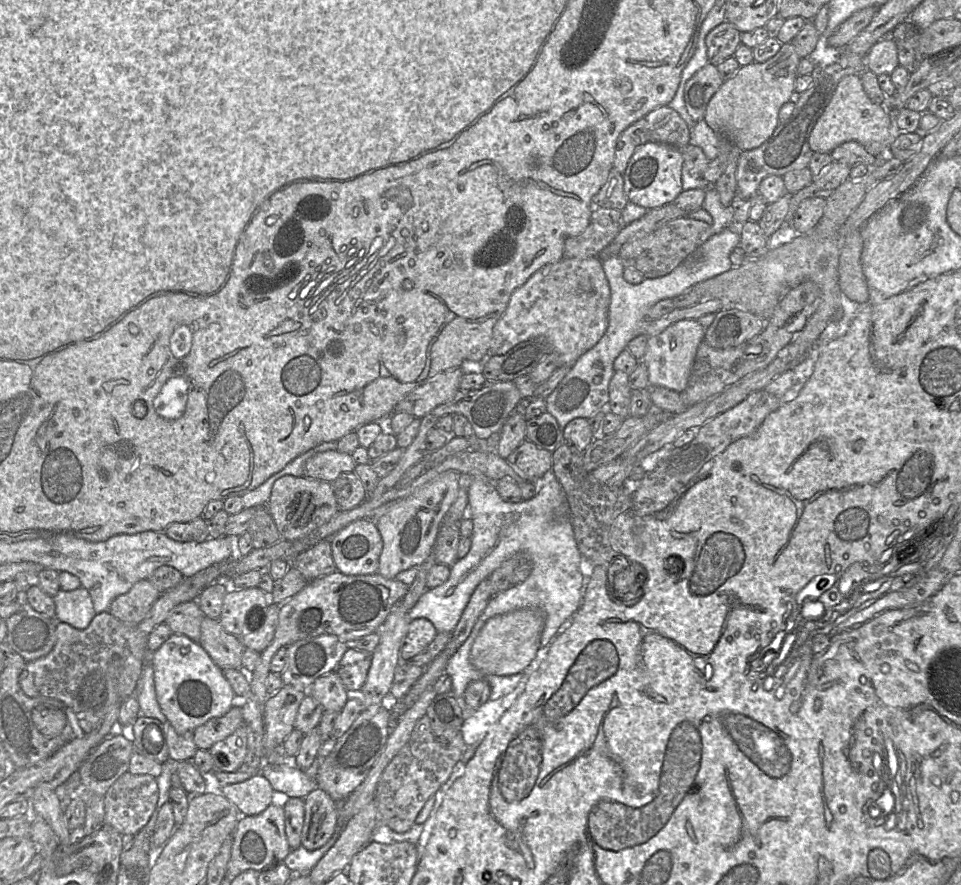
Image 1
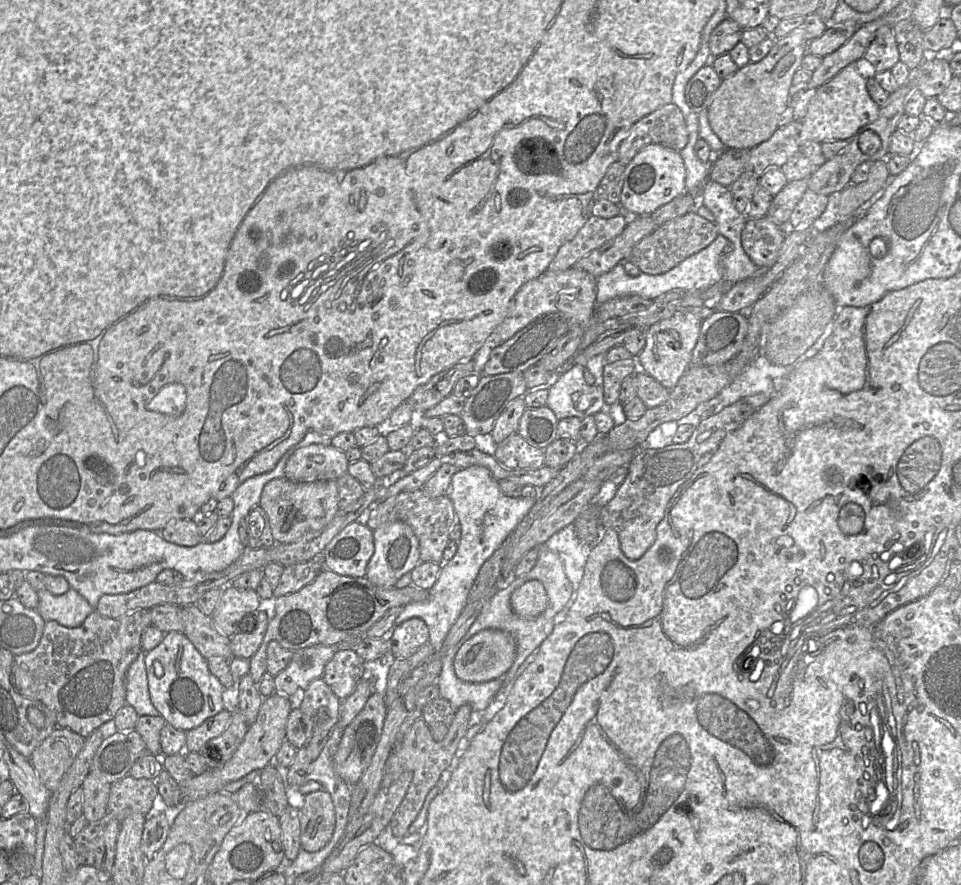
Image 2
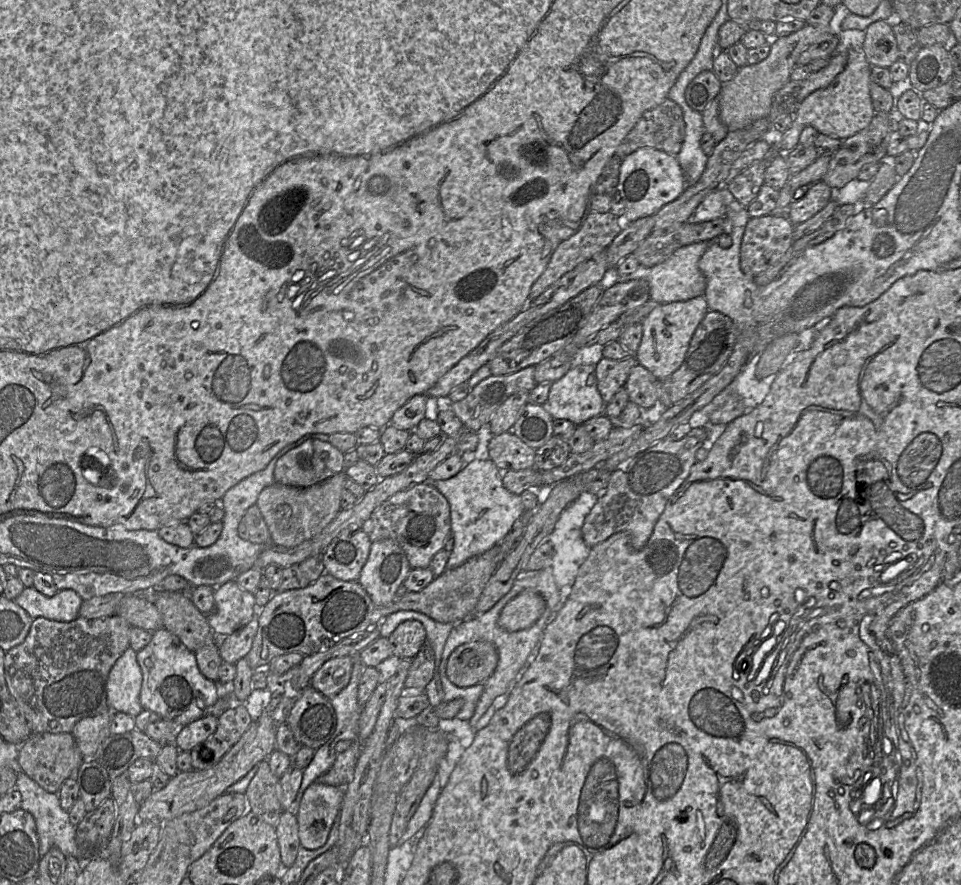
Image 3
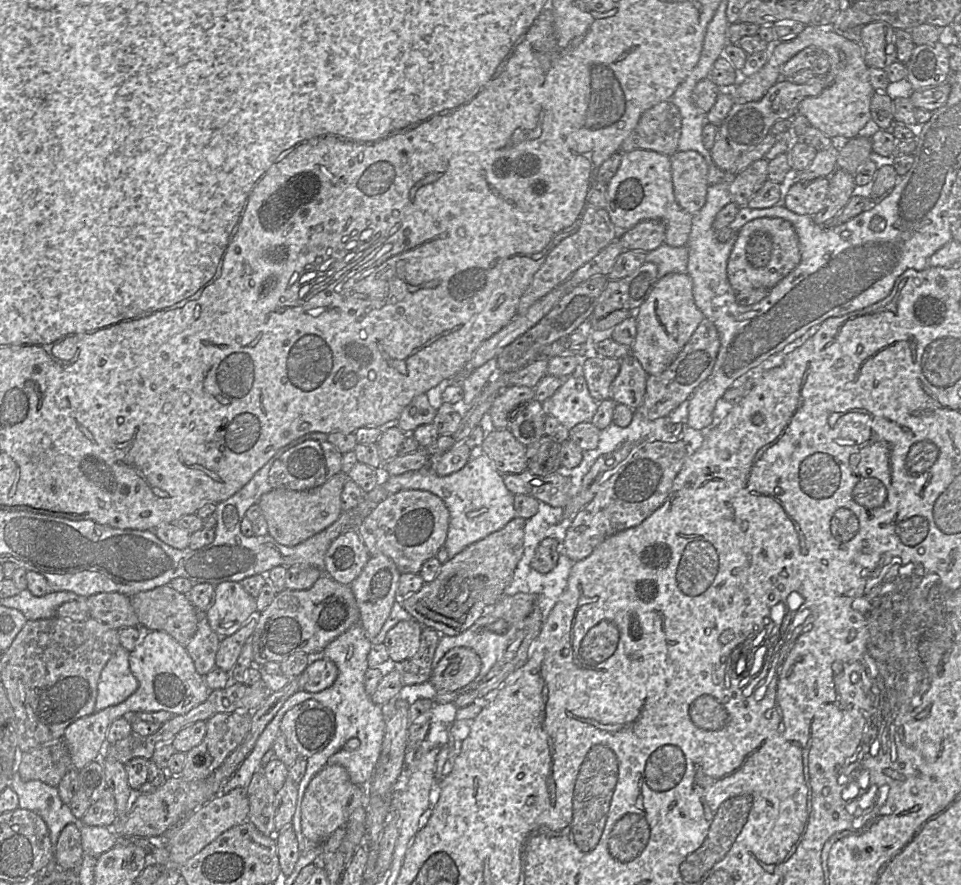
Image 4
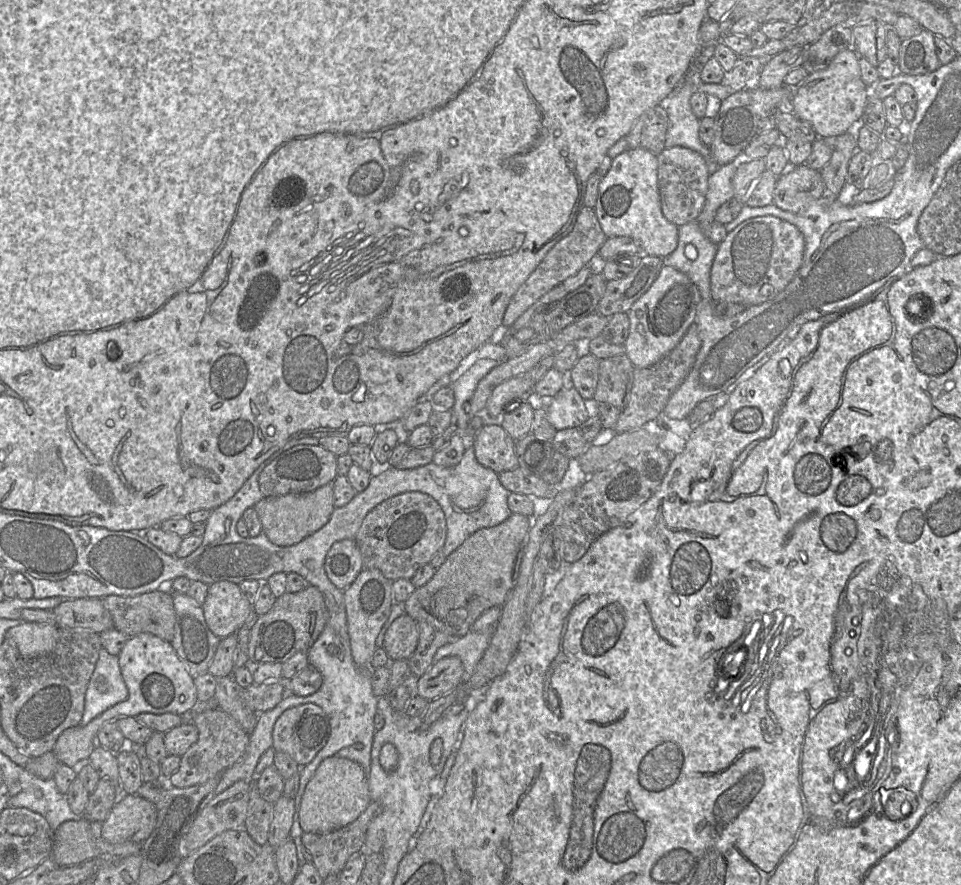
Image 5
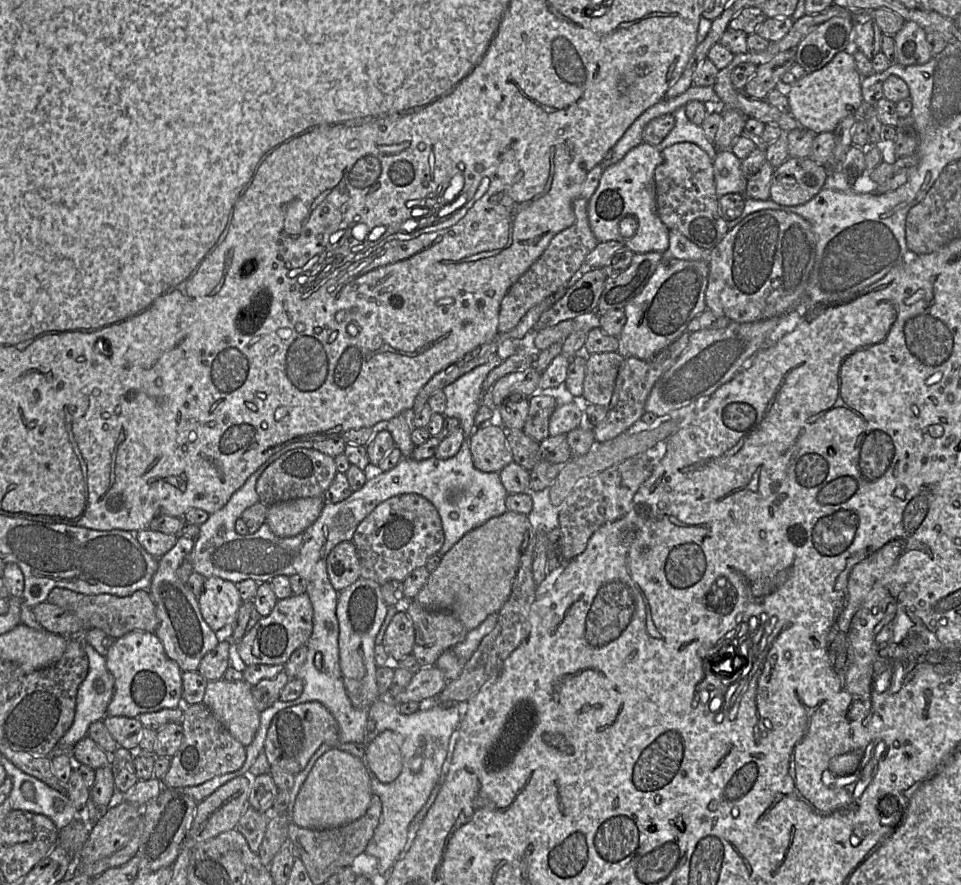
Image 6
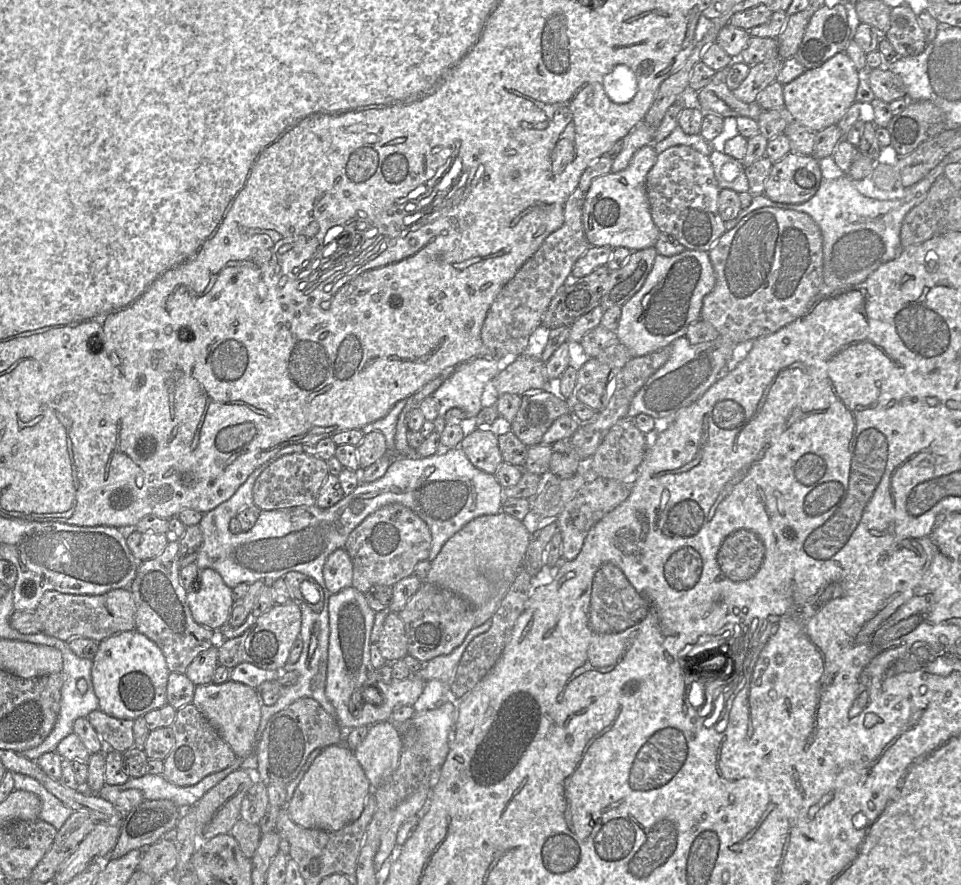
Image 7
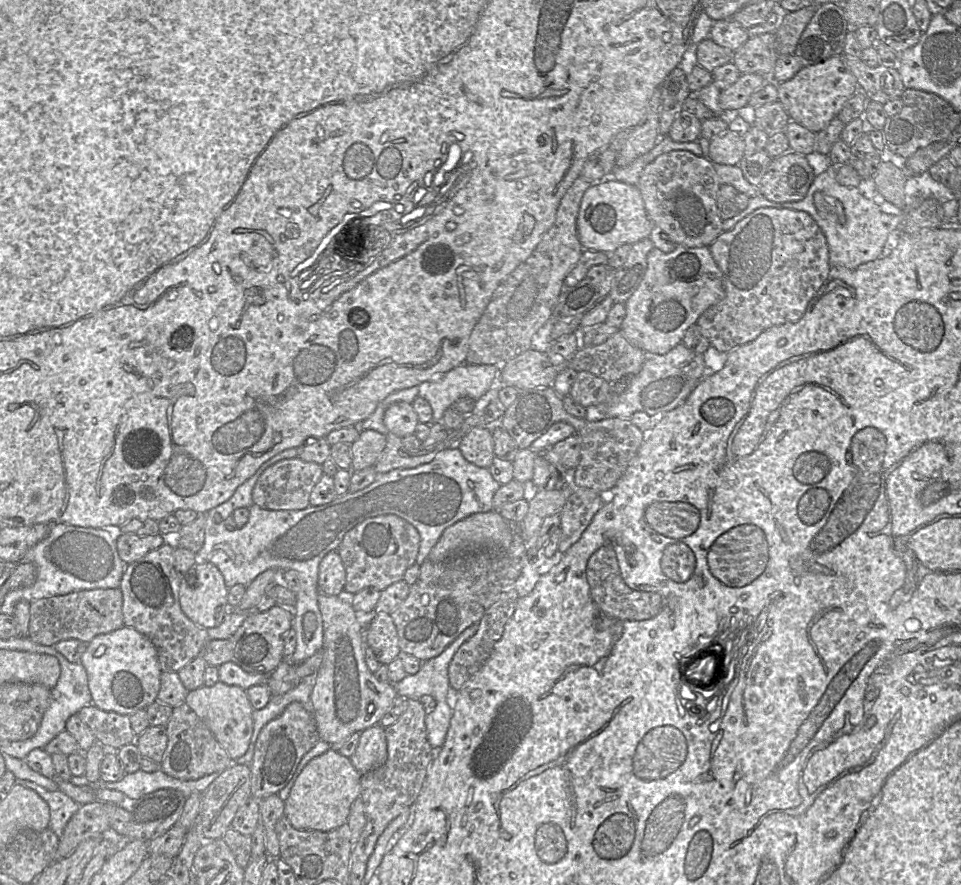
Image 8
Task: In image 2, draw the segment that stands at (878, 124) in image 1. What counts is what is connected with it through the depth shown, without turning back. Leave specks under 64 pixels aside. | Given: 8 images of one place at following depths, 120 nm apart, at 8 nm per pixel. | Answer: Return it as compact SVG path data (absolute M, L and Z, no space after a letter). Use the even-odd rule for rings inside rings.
M851 63L814 91L808 102L803 126L797 138L800 148L810 140L819 143L830 140L849 140L861 127L878 118L880 107L867 92L866 71L868 70L862 63Z

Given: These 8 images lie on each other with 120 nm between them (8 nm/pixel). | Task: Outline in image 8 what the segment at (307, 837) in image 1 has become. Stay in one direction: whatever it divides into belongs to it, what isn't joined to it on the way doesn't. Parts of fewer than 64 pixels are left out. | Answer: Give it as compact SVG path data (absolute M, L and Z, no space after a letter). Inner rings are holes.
M331 748L311 759L296 779L284 804L284 815L297 830L331 831L343 825L348 818L350 806L360 796L361 774L353 767L349 758L341 755L338 748Z

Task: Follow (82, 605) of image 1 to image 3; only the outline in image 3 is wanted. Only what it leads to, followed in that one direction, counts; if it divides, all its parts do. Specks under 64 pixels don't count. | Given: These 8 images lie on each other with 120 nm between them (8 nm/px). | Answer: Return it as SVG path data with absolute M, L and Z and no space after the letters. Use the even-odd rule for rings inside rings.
M28 587L14 600L33 619L46 618L58 622L70 622L79 617L83 599L71 589L59 590L54 596L47 597Z

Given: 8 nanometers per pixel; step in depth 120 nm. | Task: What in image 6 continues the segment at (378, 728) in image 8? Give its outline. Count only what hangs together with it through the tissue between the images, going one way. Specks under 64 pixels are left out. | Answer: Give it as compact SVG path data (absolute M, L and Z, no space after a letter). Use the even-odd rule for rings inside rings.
M384 730L365 746L367 767L383 784L393 782L402 770L400 744L398 734Z

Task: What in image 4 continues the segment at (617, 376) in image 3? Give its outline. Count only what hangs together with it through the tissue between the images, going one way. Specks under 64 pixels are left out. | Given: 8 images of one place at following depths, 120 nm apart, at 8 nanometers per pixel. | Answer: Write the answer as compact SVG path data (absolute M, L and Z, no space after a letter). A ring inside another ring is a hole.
M605 356L581 359L579 372L584 376L590 395L598 402L610 397L610 387L620 370L620 360Z

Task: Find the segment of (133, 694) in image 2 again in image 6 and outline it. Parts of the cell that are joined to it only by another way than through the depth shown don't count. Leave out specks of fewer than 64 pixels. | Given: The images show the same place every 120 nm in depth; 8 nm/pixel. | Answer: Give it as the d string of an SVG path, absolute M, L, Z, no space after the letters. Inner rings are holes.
M83 641L82 646L88 656L89 670L77 691L74 721L59 740L57 752L71 750L74 744L88 736L90 724L106 716L114 693L114 678L106 667L105 657Z

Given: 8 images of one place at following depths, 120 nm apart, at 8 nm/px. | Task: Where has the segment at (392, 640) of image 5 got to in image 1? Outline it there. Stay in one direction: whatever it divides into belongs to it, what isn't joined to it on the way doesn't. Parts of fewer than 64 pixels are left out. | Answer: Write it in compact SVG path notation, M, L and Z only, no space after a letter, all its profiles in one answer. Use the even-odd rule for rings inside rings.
M425 618L411 620L399 650L400 661L407 662L423 652L436 635L437 630L429 620Z

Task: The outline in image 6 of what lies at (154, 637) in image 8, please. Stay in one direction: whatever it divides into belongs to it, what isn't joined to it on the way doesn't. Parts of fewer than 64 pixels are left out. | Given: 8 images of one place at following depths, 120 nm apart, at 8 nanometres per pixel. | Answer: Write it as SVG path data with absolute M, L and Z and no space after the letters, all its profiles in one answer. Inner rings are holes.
M179 537L175 546L158 559L157 570L147 589L155 603L159 621L155 635L162 642L168 658L175 661L183 672L197 671L202 658L219 643L215 632L201 615L197 597L177 576L178 568L194 545L195 539Z

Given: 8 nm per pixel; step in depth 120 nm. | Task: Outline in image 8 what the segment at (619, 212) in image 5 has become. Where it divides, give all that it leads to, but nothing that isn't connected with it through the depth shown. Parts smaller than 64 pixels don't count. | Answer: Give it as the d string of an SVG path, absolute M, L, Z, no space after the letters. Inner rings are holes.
M604 179L591 183L581 199L577 232L584 249L612 253L621 245L649 238L652 227L638 186Z

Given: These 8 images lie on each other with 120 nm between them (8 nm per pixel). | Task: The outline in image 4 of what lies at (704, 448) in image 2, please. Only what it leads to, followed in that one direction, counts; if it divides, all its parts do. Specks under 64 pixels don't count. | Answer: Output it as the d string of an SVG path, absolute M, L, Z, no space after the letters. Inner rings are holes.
M683 440L674 443L653 441L638 446L611 470L594 498L572 519L561 552L575 563L588 557L608 537L643 522L665 502L688 456L688 446Z

